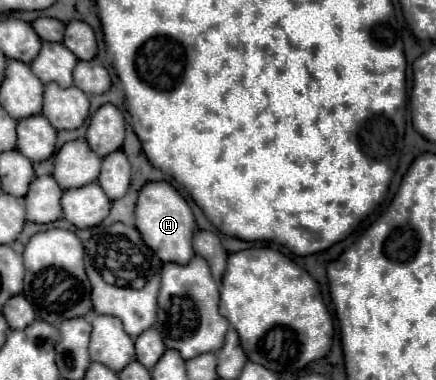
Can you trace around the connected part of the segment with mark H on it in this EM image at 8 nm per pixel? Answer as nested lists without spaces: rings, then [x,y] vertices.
[[[148,182],[140,190],[136,202],[136,228],[140,230],[142,240],[156,252],[162,262],[188,264],[192,260],[192,236],[196,232],[196,220],[188,202],[168,182]]]

